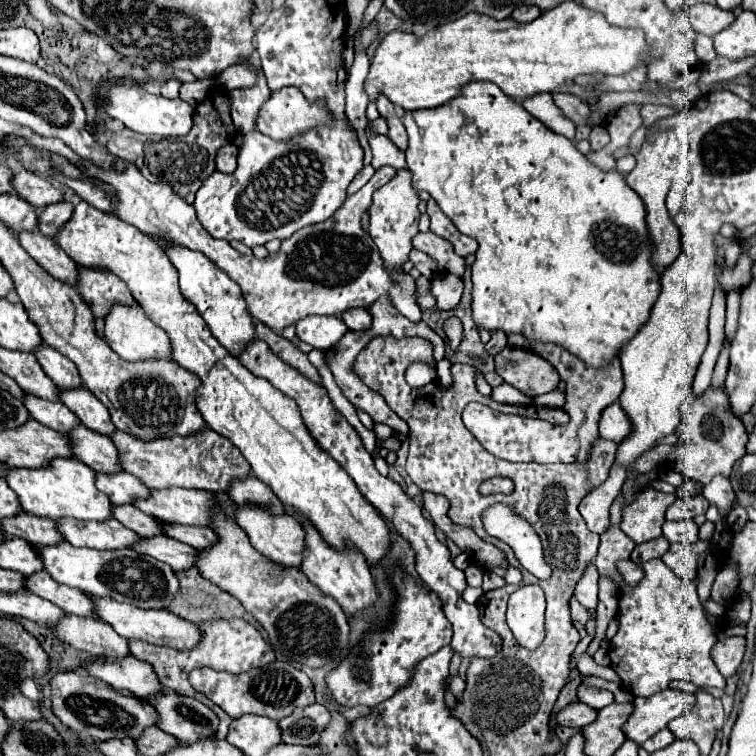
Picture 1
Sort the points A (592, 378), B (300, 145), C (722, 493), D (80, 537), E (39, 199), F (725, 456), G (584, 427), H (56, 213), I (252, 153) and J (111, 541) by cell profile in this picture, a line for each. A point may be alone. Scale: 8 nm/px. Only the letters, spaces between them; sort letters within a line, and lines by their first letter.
A G
B I
C
D J
E
F
H

